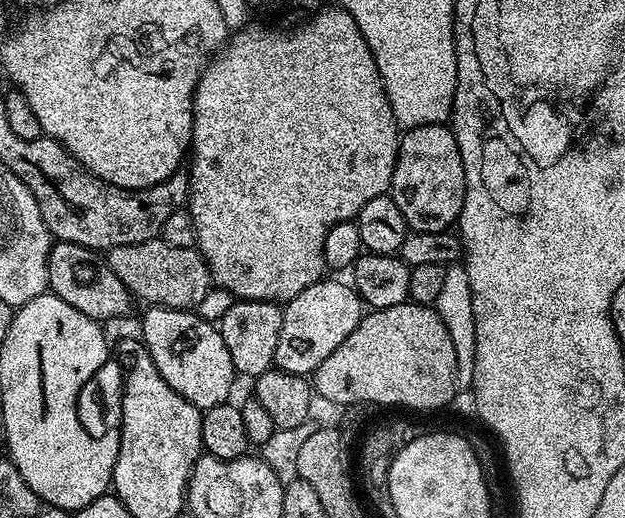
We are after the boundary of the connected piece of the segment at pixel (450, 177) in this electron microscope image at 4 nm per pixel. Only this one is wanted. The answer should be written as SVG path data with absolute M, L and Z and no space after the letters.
M419 125L400 136L391 194L410 232L448 232L460 220L465 204L465 170L452 126Z

